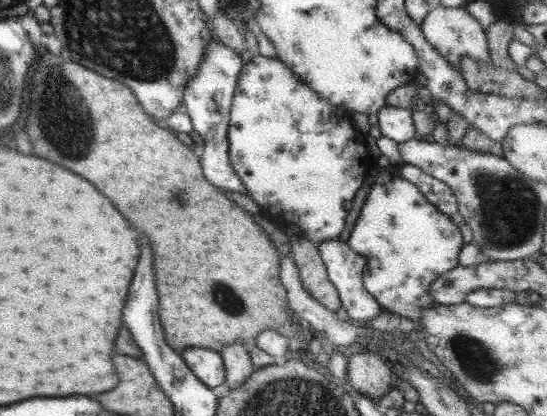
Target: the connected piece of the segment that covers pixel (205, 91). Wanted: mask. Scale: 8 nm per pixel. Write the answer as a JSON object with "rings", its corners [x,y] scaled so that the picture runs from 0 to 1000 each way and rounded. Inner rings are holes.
{"rings":[[[397,96],[380,103],[358,175],[338,202],[333,250],[347,279],[356,317],[375,341],[366,389],[378,438],[408,459],[450,466],[442,433],[430,418],[420,392],[417,334],[424,236],[444,161],[439,127]]]}

